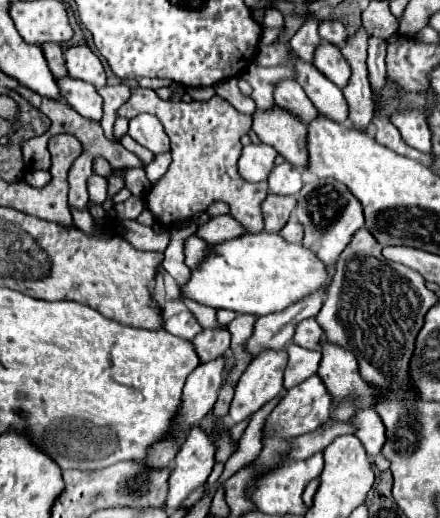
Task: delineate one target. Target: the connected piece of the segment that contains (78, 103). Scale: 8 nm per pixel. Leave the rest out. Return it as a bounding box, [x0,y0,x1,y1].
[56,75,102,121]

